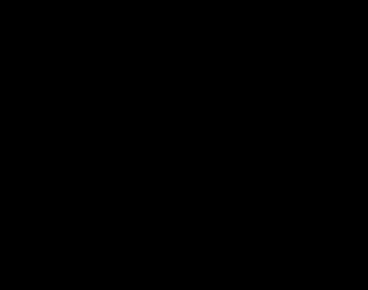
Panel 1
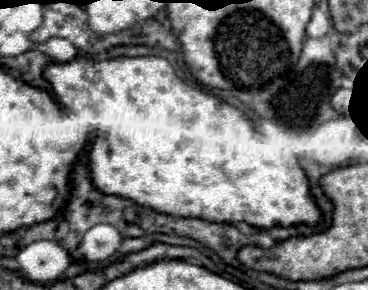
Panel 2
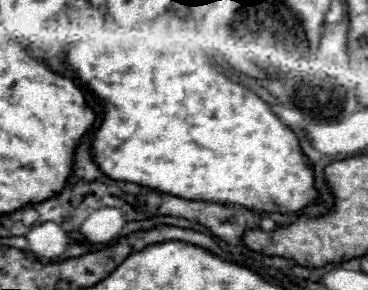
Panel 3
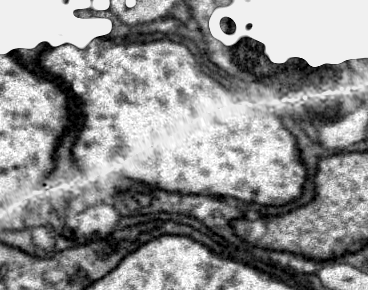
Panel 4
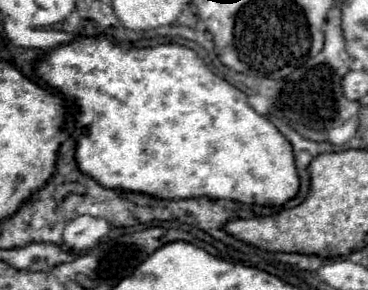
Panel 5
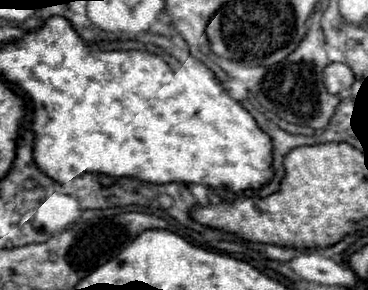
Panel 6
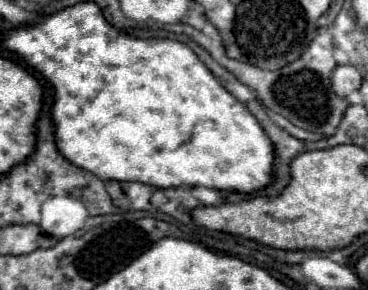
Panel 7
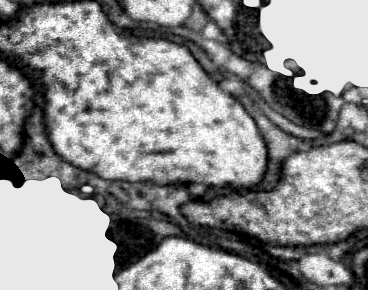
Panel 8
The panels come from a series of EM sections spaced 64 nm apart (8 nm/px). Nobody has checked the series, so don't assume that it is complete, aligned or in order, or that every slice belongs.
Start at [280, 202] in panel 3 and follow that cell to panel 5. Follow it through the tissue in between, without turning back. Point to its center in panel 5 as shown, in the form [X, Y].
[156, 121]

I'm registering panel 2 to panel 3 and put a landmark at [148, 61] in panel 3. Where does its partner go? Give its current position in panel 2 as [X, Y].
[118, 75]

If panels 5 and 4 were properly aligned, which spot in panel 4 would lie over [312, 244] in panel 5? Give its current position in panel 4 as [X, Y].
[307, 242]

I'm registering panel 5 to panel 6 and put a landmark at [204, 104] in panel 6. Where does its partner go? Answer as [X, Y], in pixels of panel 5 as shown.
[220, 115]

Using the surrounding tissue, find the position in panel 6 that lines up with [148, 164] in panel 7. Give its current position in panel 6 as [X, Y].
[136, 157]

